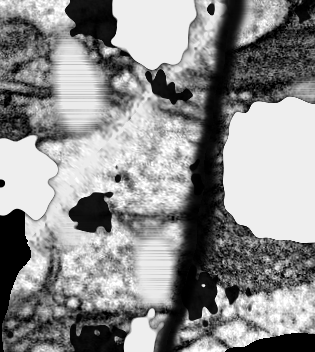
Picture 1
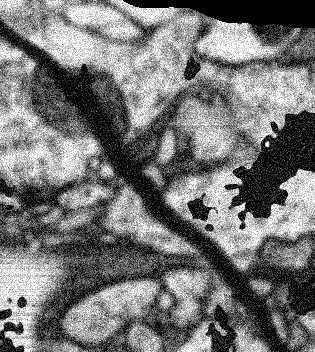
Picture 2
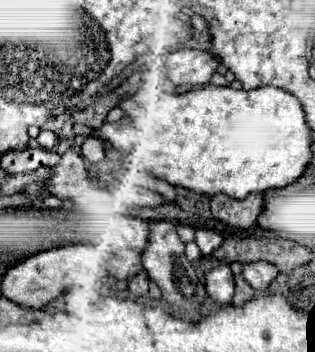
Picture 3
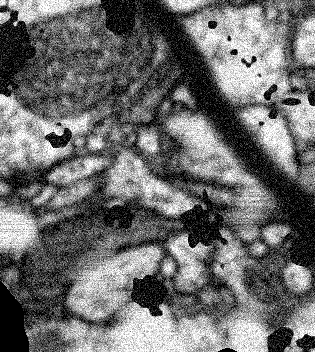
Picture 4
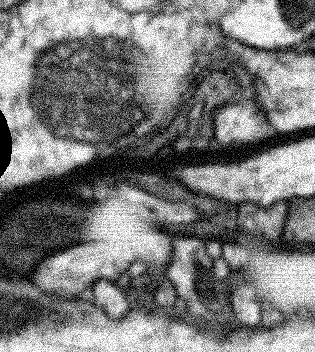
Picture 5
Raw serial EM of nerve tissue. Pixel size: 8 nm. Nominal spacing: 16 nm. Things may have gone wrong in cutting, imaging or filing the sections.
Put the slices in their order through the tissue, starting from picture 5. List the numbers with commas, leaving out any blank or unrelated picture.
5, 1, 3, 2, 4

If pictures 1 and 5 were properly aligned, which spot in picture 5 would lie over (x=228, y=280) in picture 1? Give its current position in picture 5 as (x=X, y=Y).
(x=131, y=52)

